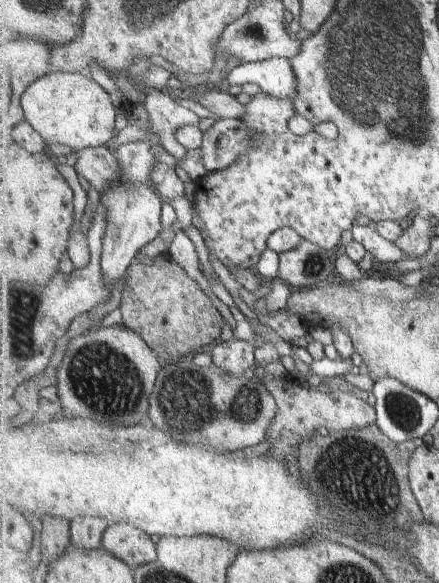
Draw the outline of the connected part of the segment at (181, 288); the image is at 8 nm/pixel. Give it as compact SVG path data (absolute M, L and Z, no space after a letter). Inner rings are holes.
M169 254L157 255L152 265L135 261L126 273L124 289L121 291L121 324L138 333L151 346L151 349L161 358L165 353L171 357L185 357L189 353L203 353L209 343L219 340L223 325L227 321L215 307L215 302L209 297L198 281L191 277L182 265L171 259Z

